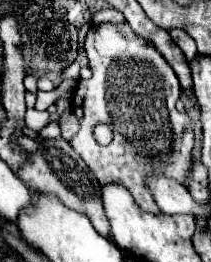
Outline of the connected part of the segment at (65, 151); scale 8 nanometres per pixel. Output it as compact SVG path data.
M65 139L43 141L39 145L39 151L31 155L31 163L27 163L27 167L23 167L23 171L17 171L17 173L19 173L19 179L23 179L23 183L27 183L27 187L31 187L43 195L55 195L65 207L89 217L93 229L101 237L107 237L107 239L111 237L111 225L103 211L101 185L95 179L95 175L91 173L91 169L83 163L83 159L79 159L79 155L75 155L75 151L71 149L71 145Z

